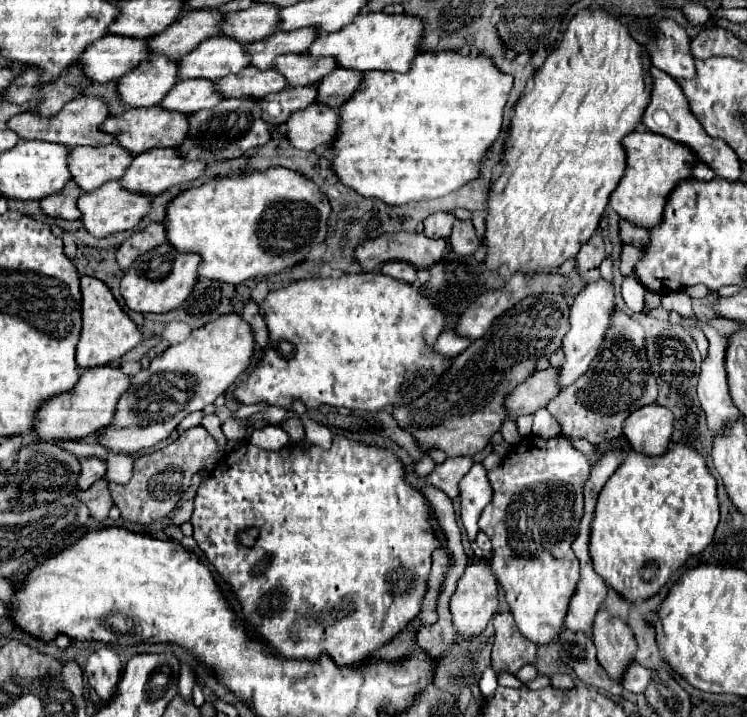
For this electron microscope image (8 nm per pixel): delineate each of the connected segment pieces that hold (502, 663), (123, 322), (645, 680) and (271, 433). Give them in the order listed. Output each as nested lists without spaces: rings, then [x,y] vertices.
[[[497,613],[493,619],[493,625],[495,625],[495,639],[493,639],[493,651],[491,651],[491,669],[497,675],[499,673],[517,673],[523,665],[537,663],[537,659],[535,659],[537,647],[519,633],[511,613]]]
[[[81,277],[81,287],[83,287],[83,331],[77,343],[77,363],[81,369],[113,363],[121,359],[127,351],[137,347],[143,341],[143,335],[139,327],[129,319],[129,315],[121,309],[111,289],[103,281],[95,277]]]
[[[633,663],[627,669],[627,683],[623,683],[623,689],[633,691],[633,693],[643,693],[647,689],[647,685],[651,683],[651,671],[641,667],[639,663]]]
[[[265,425],[261,429],[255,429],[251,433],[249,441],[253,445],[257,445],[259,449],[267,449],[267,451],[279,451],[279,449],[291,445],[289,435],[281,427],[277,427],[277,425]]]

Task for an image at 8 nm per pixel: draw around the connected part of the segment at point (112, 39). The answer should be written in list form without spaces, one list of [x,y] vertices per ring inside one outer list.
[[[105,35],[91,43],[79,57],[79,65],[91,81],[107,83],[121,79],[123,73],[135,69],[151,57],[149,39],[127,39],[123,35]]]

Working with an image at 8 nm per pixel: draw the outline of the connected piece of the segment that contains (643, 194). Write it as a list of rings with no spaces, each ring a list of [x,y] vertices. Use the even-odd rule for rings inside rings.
[[[633,131],[623,139],[627,151],[627,169],[611,195],[611,207],[629,223],[651,229],[663,221],[663,211],[671,191],[685,179],[691,179],[693,167],[699,163],[695,153],[683,143],[675,143],[653,131]]]

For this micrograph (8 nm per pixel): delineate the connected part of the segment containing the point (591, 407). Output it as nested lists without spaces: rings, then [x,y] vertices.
[[[615,311],[605,341],[599,347],[599,355],[591,361],[589,371],[581,375],[571,387],[565,387],[547,411],[561,425],[561,433],[571,439],[587,439],[593,445],[607,445],[621,435],[623,421],[643,405],[651,405],[657,399],[657,381],[645,357],[645,333],[643,327],[629,315]]]

